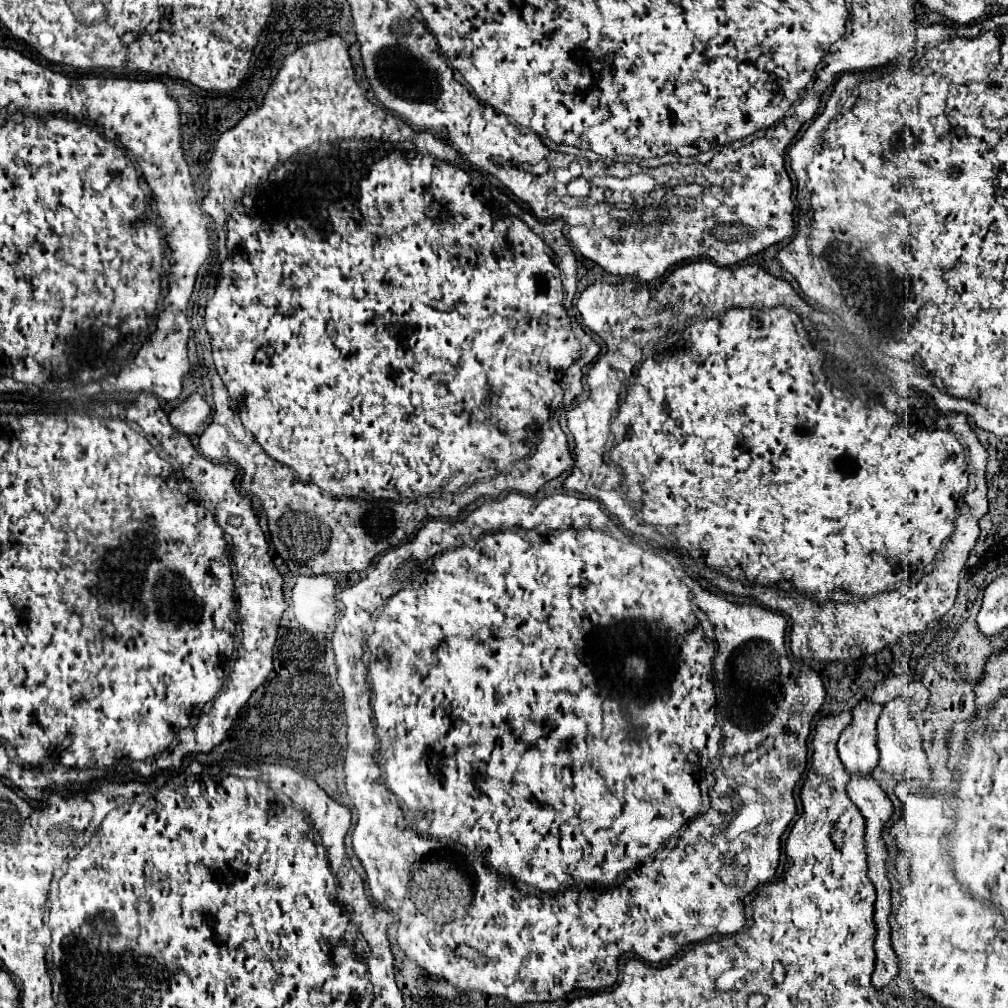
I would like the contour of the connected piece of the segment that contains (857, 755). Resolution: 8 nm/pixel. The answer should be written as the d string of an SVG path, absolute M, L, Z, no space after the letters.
M862 700L852 710L852 724L838 740L840 762L850 776L870 776L878 764L880 752L876 748L876 722L880 712L882 706L868 700Z

